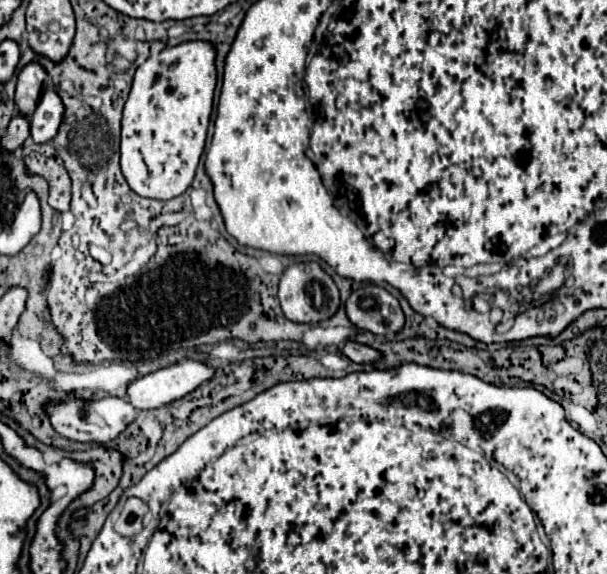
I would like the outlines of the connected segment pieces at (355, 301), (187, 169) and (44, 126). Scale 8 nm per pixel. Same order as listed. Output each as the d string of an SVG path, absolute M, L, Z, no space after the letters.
M375 284L353 290L345 302L345 312L357 328L379 336L399 332L405 322L399 300Z
M193 40L165 48L137 68L121 119L121 171L135 194L171 200L191 186L213 110L215 56L211 42Z
M51 88L41 96L37 110L31 114L31 138L37 144L51 142L57 136L63 118L65 118L65 104L59 98L59 94Z

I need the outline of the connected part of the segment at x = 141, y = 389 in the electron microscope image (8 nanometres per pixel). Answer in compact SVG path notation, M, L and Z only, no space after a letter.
M187 360L181 364L173 364L167 368L159 368L151 374L145 374L137 380L133 380L127 388L127 402L135 408L135 410L151 410L151 408L161 408L173 400L183 398L185 394L189 394L191 390L195 390L199 384L203 384L205 380L211 380L215 374L215 368L209 366L207 362L201 360Z

